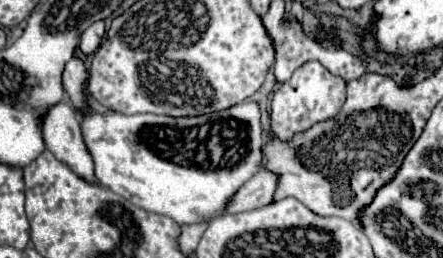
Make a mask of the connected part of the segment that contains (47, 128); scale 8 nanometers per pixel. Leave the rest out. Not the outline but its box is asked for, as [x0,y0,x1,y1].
[41,101,95,181]

